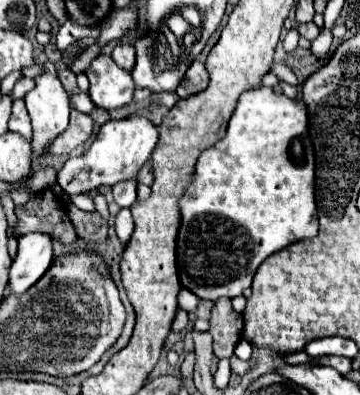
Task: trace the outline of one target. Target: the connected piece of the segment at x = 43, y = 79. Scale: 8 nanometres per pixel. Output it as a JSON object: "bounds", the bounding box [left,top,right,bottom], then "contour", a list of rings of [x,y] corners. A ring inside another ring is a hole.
{"bounds":[25,61,69,153],"contour":[[[45,61],[43,73],[35,77],[35,87],[25,95],[33,123],[33,151],[45,153],[47,145],[65,131],[69,123],[69,95],[63,89],[53,61]]]}

